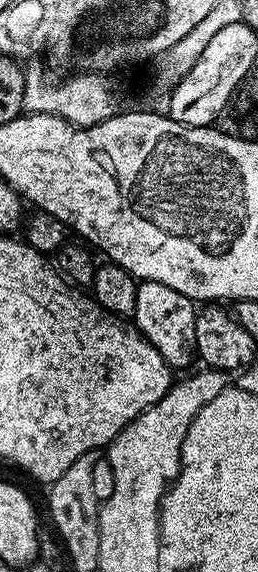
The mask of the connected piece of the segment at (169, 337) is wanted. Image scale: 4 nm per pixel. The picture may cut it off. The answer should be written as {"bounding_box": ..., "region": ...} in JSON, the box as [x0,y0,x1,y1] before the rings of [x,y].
{"bounding_box":[134,281,197,370],"region":[[[140,281],[138,284],[138,303],[134,324],[173,370],[184,369],[191,361],[197,360],[194,339],[197,312],[197,306],[190,298],[174,291],[174,287],[166,287],[166,283]]]}

